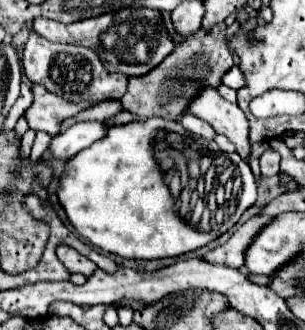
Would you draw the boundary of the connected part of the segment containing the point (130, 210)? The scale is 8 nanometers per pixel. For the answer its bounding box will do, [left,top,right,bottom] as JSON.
[57,118,219,260]

